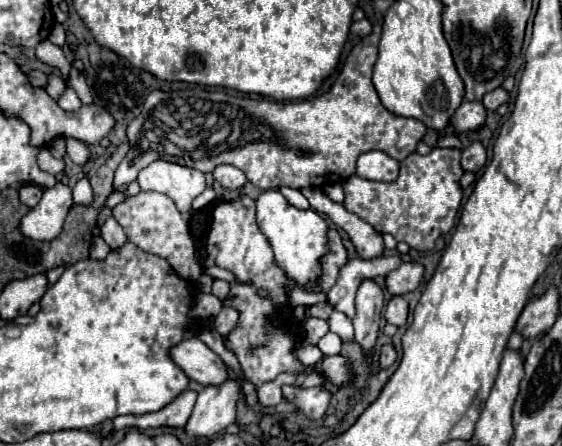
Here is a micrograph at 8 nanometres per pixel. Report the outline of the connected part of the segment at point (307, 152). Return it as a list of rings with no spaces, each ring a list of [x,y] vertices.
[[[374,23],[374,31],[372,35],[368,35],[364,41],[360,41],[354,51],[350,51],[334,87],[324,93],[324,95],[318,95],[318,97],[310,97],[310,99],[304,99],[304,101],[288,101],[288,103],[282,103],[282,101],[272,101],[272,99],[252,99],[252,97],[230,97],[228,93],[222,93],[222,91],[208,91],[208,89],[202,89],[202,87],[192,87],[192,89],[186,89],[186,91],[178,91],[178,93],[162,93],[162,91],[152,91],[152,95],[148,95],[146,103],[144,103],[144,111],[142,111],[142,117],[136,117],[128,129],[126,129],[126,135],[128,135],[128,145],[130,145],[130,151],[128,155],[124,157],[124,161],[118,165],[116,169],[116,175],[114,175],[114,187],[124,187],[132,181],[136,181],[138,173],[148,167],[152,161],[170,161],[170,163],[178,163],[178,165],[184,165],[184,167],[192,167],[192,169],[198,169],[202,173],[212,173],[218,165],[234,165],[238,167],[240,171],[244,171],[244,175],[248,177],[248,181],[252,181],[256,187],[260,189],[280,189],[280,187],[292,187],[292,189],[302,189],[302,187],[322,187],[322,185],[328,185],[328,183],[342,183],[346,181],[354,171],[356,171],[356,159],[360,157],[360,153],[366,153],[366,151],[372,151],[372,149],[378,149],[378,151],[384,151],[388,155],[392,155],[394,159],[398,161],[404,161],[410,153],[416,151],[416,145],[418,141],[424,137],[426,133],[426,125],[418,119],[410,119],[410,117],[398,117],[394,113],[390,113],[378,99],[378,93],[372,85],[372,67],[376,63],[376,57],[378,57],[378,41],[380,41],[380,23]]]

